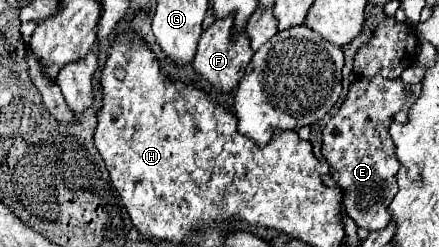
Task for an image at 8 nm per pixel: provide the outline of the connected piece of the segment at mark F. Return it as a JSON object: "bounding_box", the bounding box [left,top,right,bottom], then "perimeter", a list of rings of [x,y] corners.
{"bounding_box":[192,17,254,93],"perimeter":[[[226,17],[222,21],[214,21],[214,25],[210,25],[202,33],[200,45],[198,45],[198,53],[196,53],[194,65],[192,65],[194,71],[200,77],[204,77],[214,89],[218,89],[222,93],[230,93],[230,91],[236,91],[238,89],[238,83],[244,77],[246,65],[250,63],[250,59],[254,55],[246,33],[236,35],[236,41],[234,43],[230,43],[230,37],[232,37],[232,21],[230,21],[230,17]]]}

